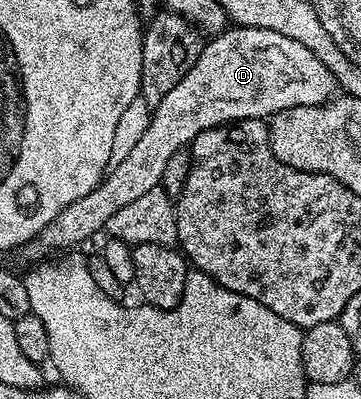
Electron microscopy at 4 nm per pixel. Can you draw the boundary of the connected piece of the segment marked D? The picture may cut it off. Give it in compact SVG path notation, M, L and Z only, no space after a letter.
M229 26L205 42L202 53L198 61L194 61L190 73L186 73L186 77L182 77L182 81L178 81L178 85L174 85L174 89L170 89L170 93L166 93L166 97L162 97L162 101L158 101L158 105L152 108L150 125L146 125L146 133L142 133L134 149L130 149L130 153L126 153L122 161L112 163L100 184L90 193L86 193L86 197L66 205L66 209L62 209L54 217L54 221L50 221L50 225L46 225L42 233L32 240L31 250L34 249L38 254L44 255L40 257L48 257L65 249L79 248L76 247L79 243L86 242L91 235L96 235L99 231L103 232L110 217L114 217L118 209L150 193L150 189L161 186L160 179L166 161L174 153L187 148L192 140L197 139L202 133L215 127L239 123L242 119L267 120L286 109L320 107L333 98L337 91L338 84L330 69L326 69L326 65L318 61L318 57L314 57L314 53L310 53L306 45L293 41L290 37L282 37L282 33L274 33L274 29Z

